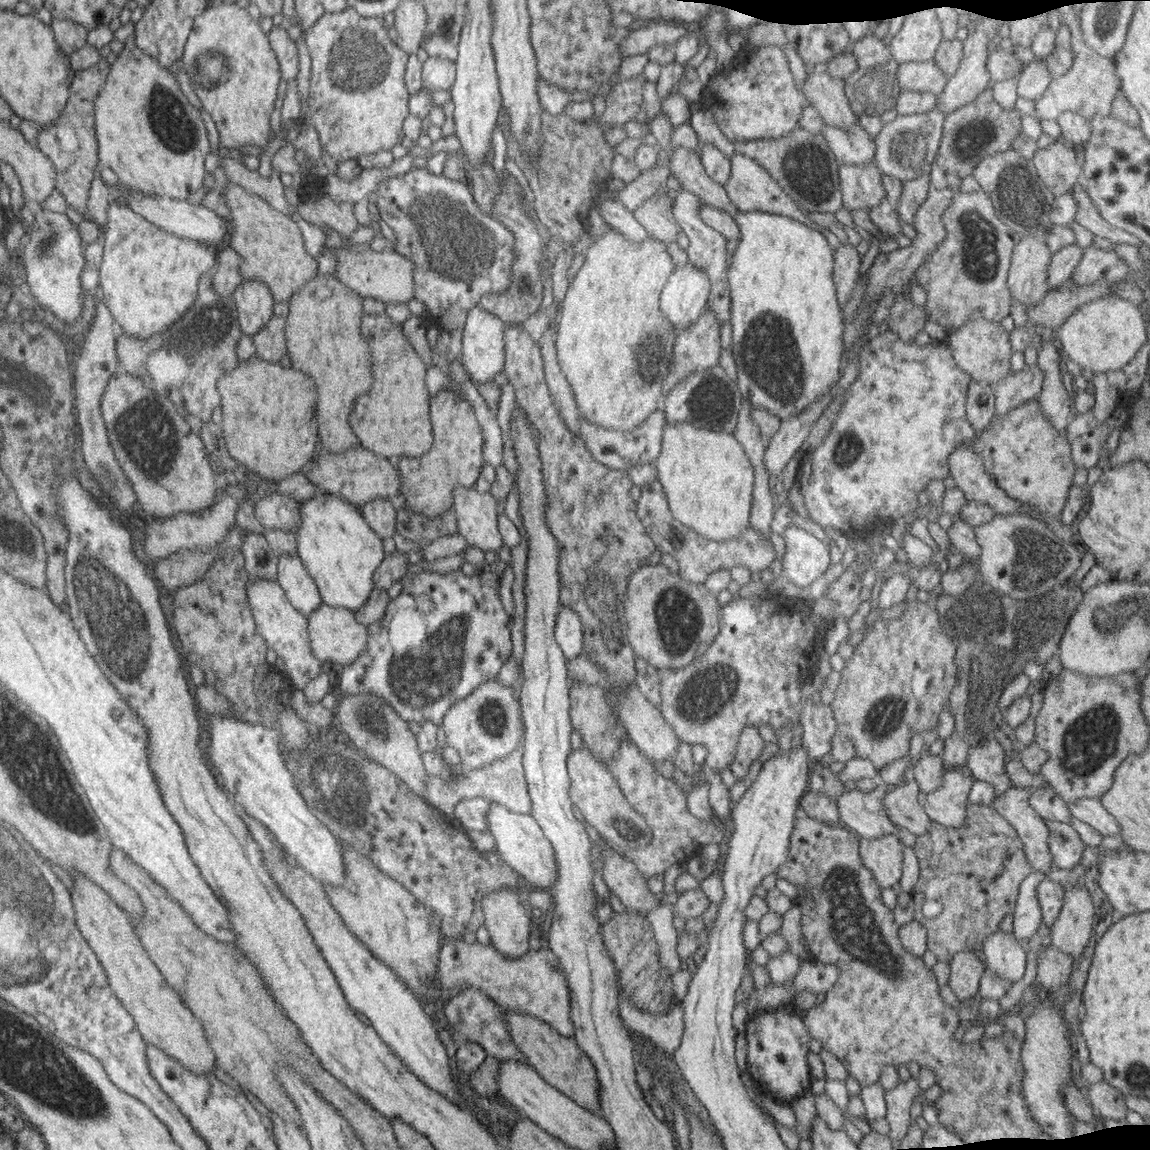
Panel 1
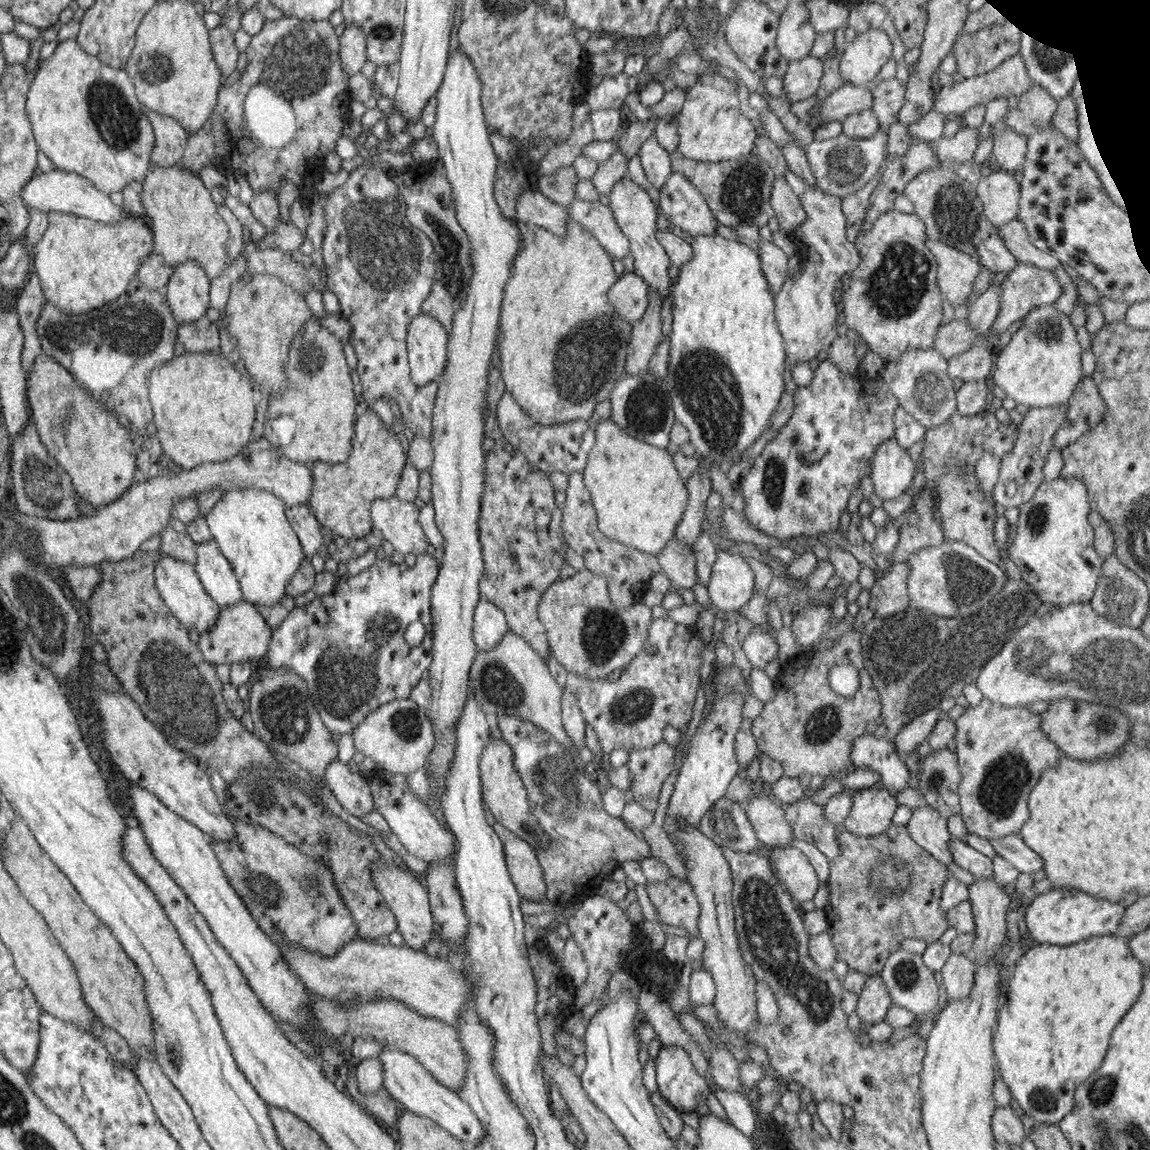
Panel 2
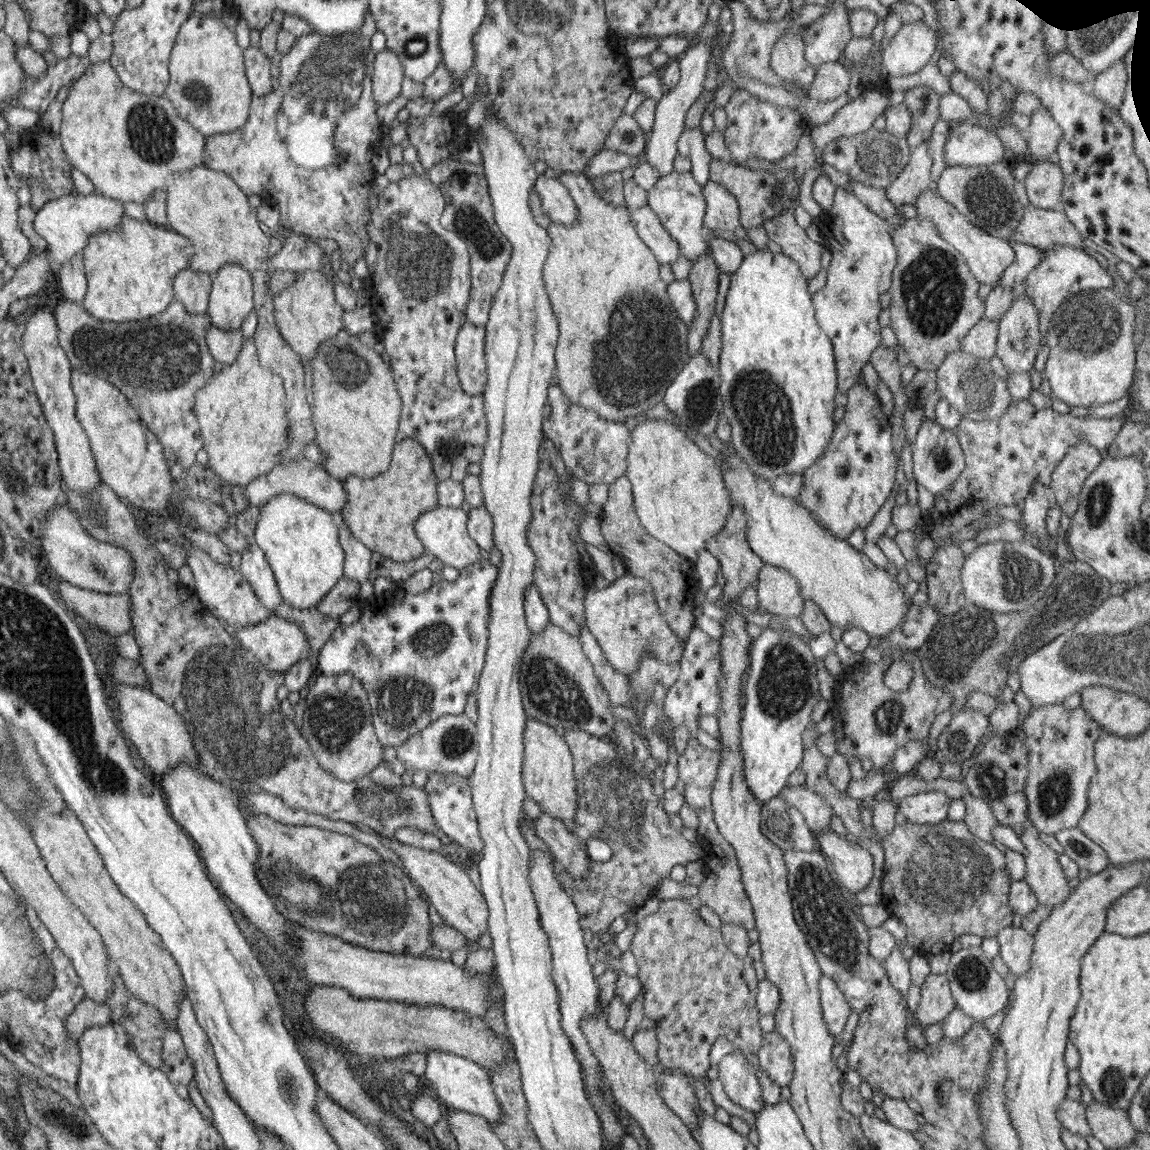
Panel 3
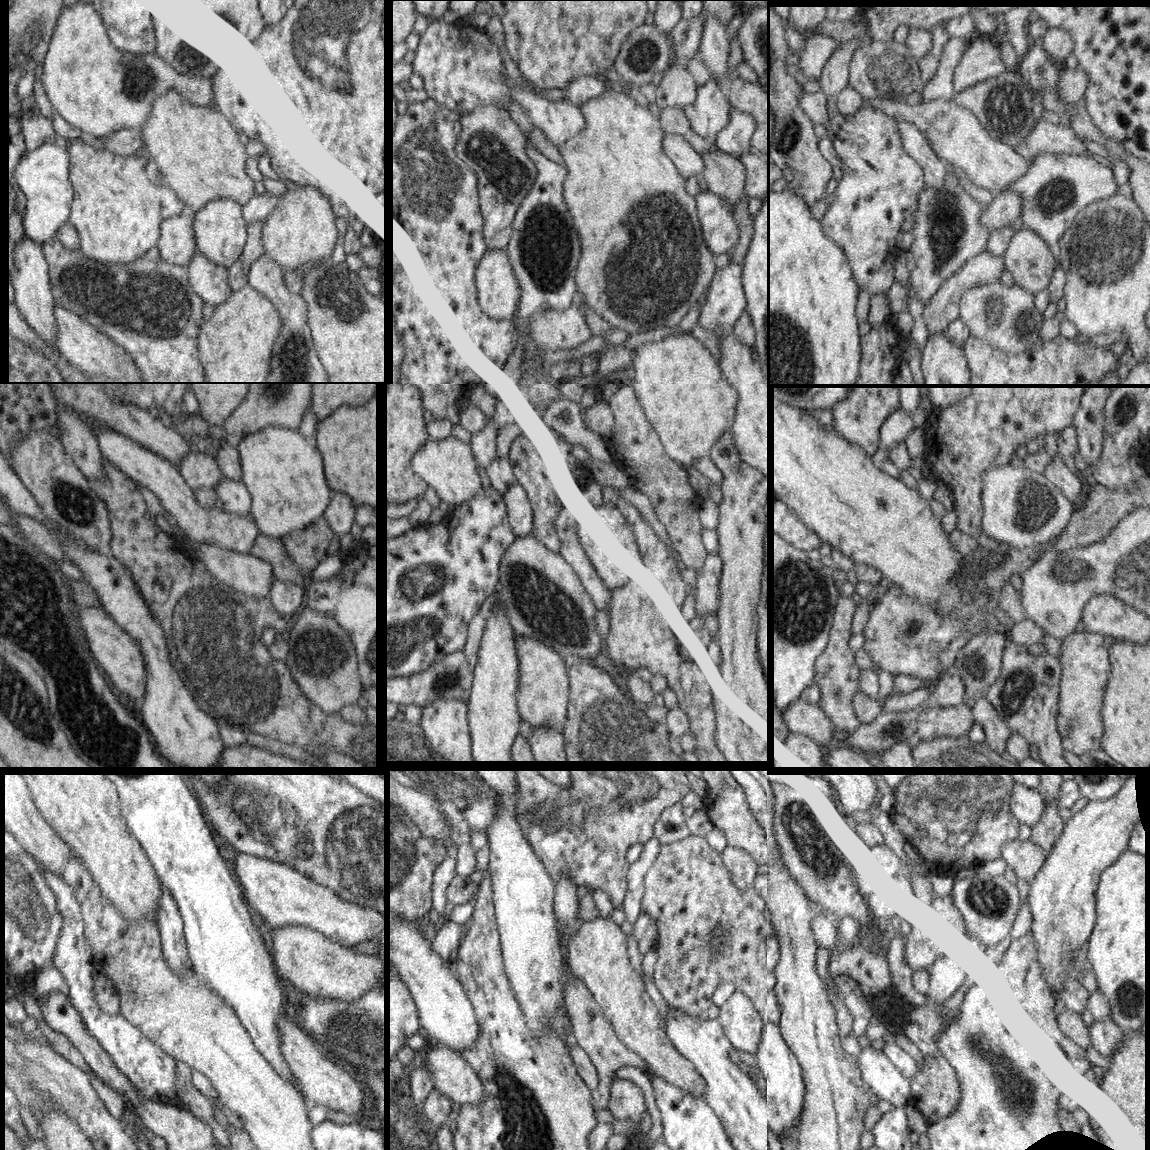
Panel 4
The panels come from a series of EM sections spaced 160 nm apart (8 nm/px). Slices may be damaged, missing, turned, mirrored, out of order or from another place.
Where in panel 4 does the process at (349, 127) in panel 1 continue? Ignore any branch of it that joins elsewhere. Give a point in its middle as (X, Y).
(349, 132)

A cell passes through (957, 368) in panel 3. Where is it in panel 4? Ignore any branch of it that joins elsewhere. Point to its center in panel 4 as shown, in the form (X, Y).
(1004, 316)

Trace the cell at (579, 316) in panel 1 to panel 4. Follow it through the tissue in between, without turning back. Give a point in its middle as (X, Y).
(616, 164)

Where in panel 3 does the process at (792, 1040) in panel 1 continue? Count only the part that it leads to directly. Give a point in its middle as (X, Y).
(736, 1074)

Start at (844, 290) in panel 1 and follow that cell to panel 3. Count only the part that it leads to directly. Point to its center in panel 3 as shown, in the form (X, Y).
(794, 243)

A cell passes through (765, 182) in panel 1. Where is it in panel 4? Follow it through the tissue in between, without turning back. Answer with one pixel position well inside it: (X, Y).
(735, 139)

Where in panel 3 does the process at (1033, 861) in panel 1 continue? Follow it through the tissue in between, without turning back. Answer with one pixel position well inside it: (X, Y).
(978, 816)

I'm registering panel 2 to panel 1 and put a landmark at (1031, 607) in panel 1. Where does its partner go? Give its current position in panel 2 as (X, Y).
(953, 633)

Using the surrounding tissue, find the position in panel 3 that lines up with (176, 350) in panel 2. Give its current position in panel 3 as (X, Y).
(219, 368)

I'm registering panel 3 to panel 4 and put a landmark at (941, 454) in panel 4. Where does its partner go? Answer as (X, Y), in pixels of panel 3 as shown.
(929, 530)

